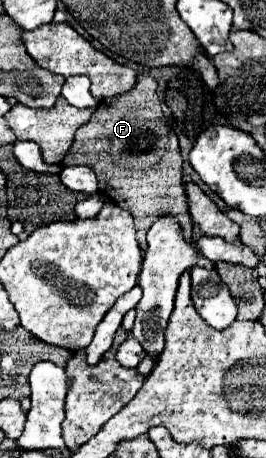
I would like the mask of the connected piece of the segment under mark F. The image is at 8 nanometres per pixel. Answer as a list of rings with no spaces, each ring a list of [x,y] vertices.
[[[136,76],[136,84],[130,92],[122,96],[114,96],[114,100],[102,100],[96,108],[96,114],[88,124],[78,128],[74,136],[74,144],[70,146],[68,154],[62,160],[62,166],[76,166],[86,164],[94,170],[98,178],[98,192],[128,210],[134,216],[136,222],[136,236],[142,250],[146,250],[146,232],[152,226],[154,218],[160,214],[174,214],[178,216],[178,222],[184,230],[184,238],[192,242],[192,220],[188,214],[188,202],[184,194],[184,182],[182,182],[182,156],[180,146],[174,130],[170,128],[166,116],[162,114],[160,100],[156,96],[156,82],[150,76]]]

